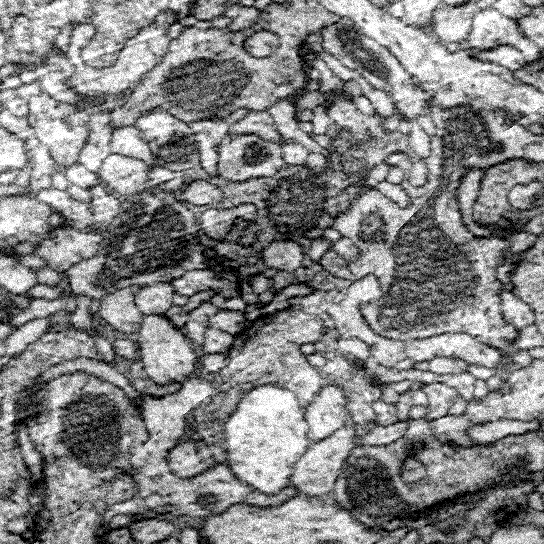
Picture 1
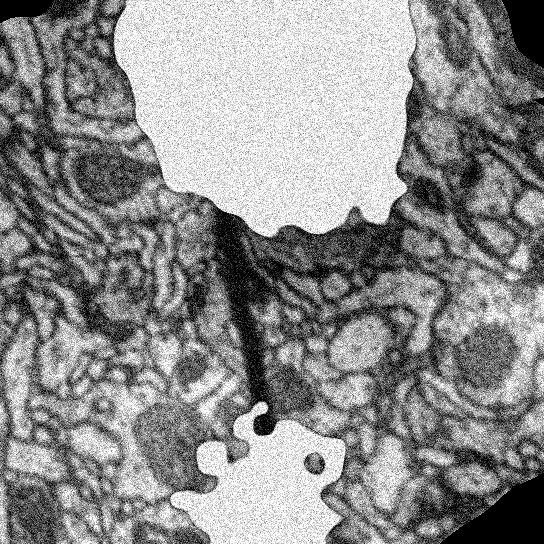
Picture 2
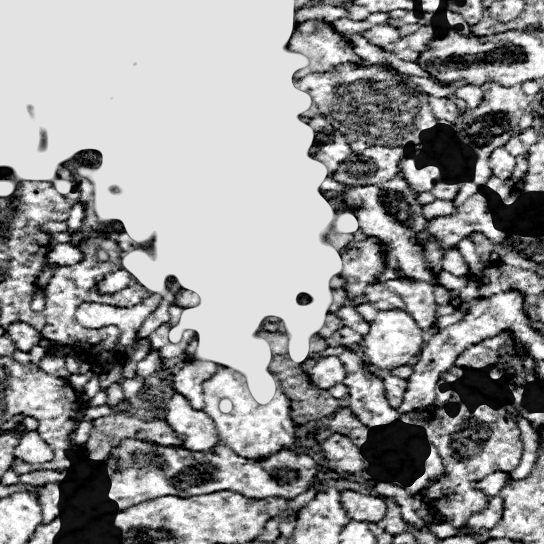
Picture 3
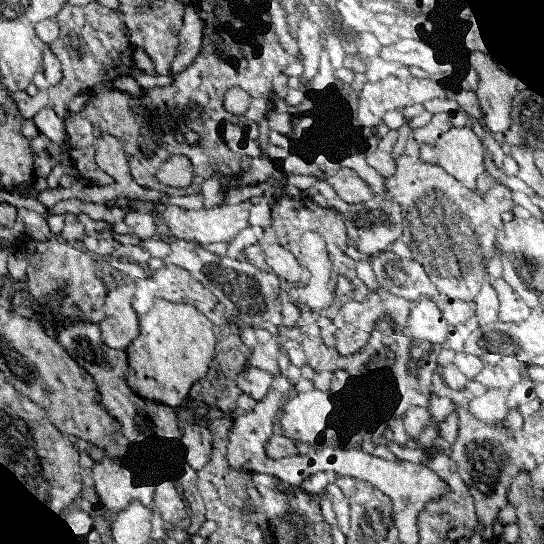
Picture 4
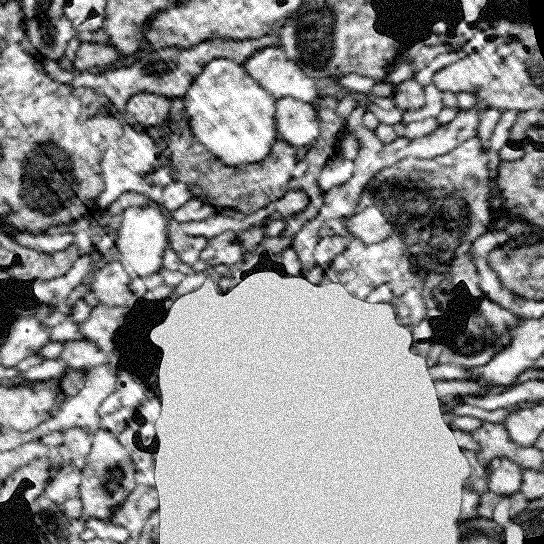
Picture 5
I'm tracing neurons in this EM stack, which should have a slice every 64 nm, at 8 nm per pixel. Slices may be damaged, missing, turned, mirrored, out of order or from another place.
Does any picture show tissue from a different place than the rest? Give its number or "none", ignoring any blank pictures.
none

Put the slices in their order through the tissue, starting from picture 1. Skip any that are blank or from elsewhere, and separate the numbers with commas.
1, 5, 2, 4, 3

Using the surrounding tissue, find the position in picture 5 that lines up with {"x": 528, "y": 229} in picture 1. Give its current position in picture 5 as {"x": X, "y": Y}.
{"x": 539, "y": 234}

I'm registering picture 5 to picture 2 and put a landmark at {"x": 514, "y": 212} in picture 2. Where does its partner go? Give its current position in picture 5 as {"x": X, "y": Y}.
{"x": 101, "y": 29}

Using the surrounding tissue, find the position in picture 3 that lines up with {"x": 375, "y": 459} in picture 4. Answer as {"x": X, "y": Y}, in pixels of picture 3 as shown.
{"x": 465, "y": 322}

